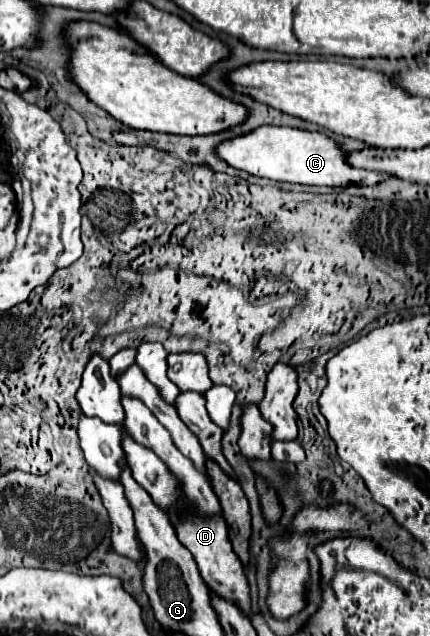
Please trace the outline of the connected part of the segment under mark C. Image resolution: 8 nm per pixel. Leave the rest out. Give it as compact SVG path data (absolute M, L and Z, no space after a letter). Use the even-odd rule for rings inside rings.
M261 126L251 134L233 138L217 146L217 156L237 170L245 170L255 176L265 176L277 182L297 182L315 186L373 186L389 178L385 172L357 170L347 162L347 150L343 150L333 138L321 132L307 132L283 126Z

